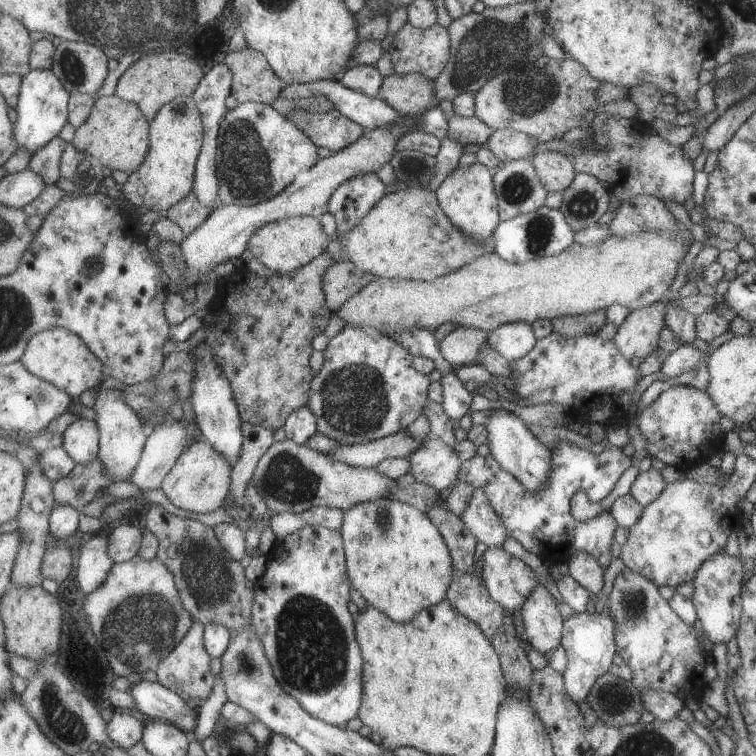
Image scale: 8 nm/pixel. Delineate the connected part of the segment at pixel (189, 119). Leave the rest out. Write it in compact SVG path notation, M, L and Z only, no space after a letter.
M178 96L158 110L150 121L150 146L142 166L129 173L123 185L126 201L135 208L152 208L152 211L165 213L177 202L193 191L195 166L203 145L204 130L202 114L194 98Z

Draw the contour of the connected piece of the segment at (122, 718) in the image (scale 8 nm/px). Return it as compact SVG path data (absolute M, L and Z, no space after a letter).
M113 712L113 716L106 722L108 738L123 749L128 750L142 740L144 723L126 712Z

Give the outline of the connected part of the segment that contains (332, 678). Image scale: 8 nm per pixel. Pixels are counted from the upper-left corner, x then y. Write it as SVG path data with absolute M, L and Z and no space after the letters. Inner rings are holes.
M301 526L292 534L286 535L284 540L277 541L276 547L268 552L268 562L266 563L266 572L262 578L255 580L254 604L252 605L252 625L258 633L258 638L262 642L263 649L266 650L266 658L273 668L274 678L282 690L292 696L310 716L331 724L332 726L345 726L353 718L358 717L359 708L362 704L362 672L364 660L362 652L356 640L356 627L354 618L348 610L348 601L350 600L350 582L346 566L346 556L343 546L341 530L330 530L326 526Z

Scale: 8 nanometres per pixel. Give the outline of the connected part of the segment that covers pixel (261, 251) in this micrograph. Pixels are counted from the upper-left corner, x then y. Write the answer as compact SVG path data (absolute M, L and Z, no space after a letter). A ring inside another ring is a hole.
M310 215L295 216L271 222L255 230L248 242L248 250L264 266L280 274L288 274L324 253L332 239L324 233L318 218Z

